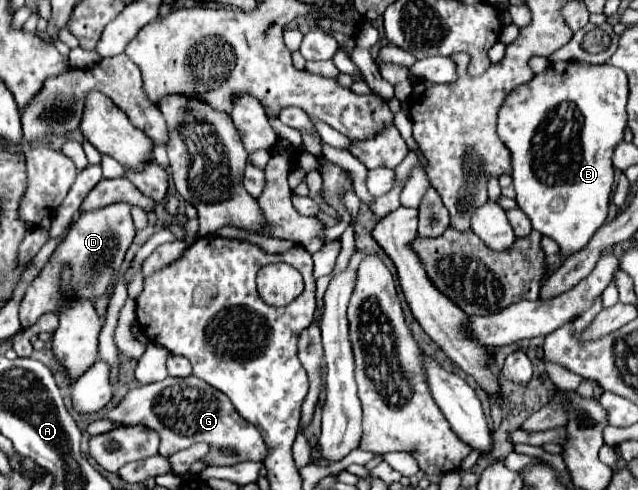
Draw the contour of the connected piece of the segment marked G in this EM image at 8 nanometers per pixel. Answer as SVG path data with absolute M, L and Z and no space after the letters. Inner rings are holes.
M192 375L184 377L184 379L166 377L160 383L132 387L128 391L128 395L122 399L122 403L116 409L108 411L106 417L112 419L112 421L120 421L124 425L138 425L140 423L140 425L144 425L148 429L154 429L160 435L160 455L164 455L164 457L168 457L172 453L178 453L182 449L188 449L194 443L208 443L212 447L212 451L216 455L214 465L236 465L236 463L242 463L242 461L264 461L264 457L268 453L258 429L238 415L238 411L230 403L230 399L224 393L216 391L214 387L206 385L202 379L196 379ZM216 449L220 451L220 455L222 455L224 449L232 449L232 455L224 455L224 461L216 461L216 459L220 459Z

